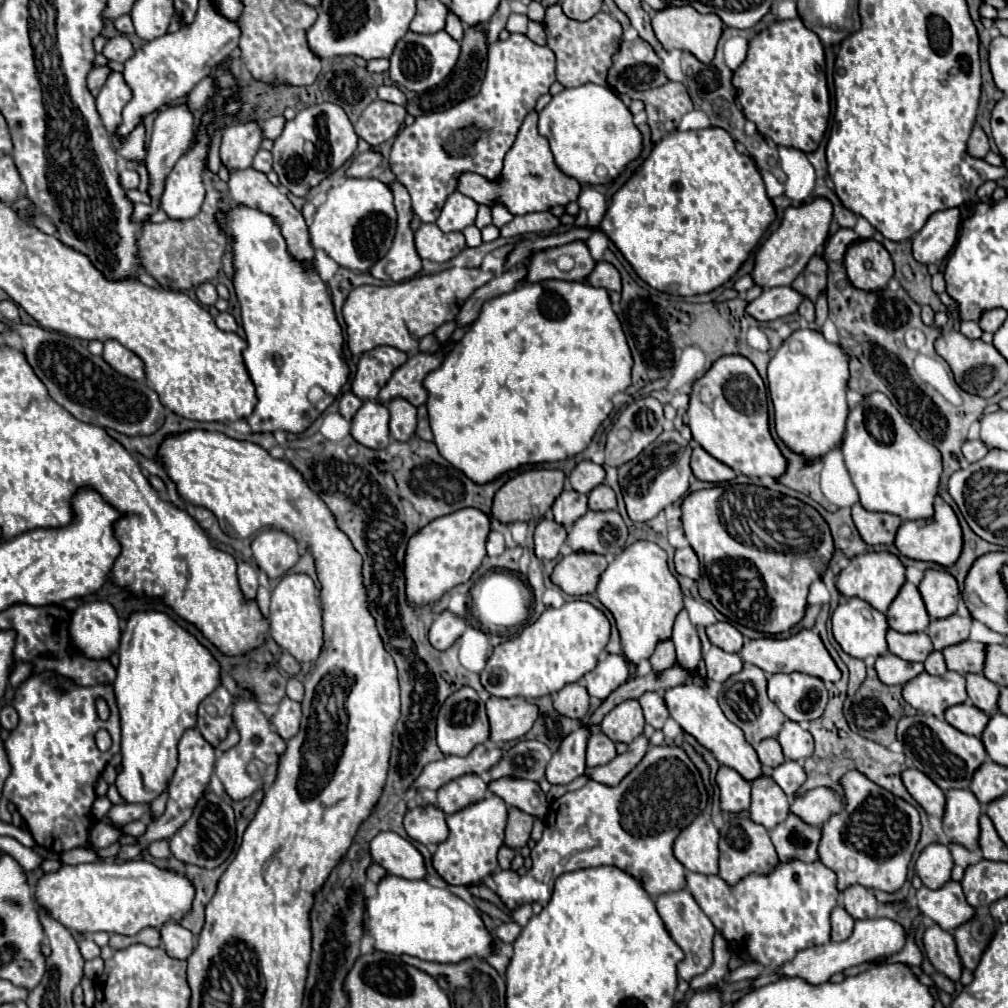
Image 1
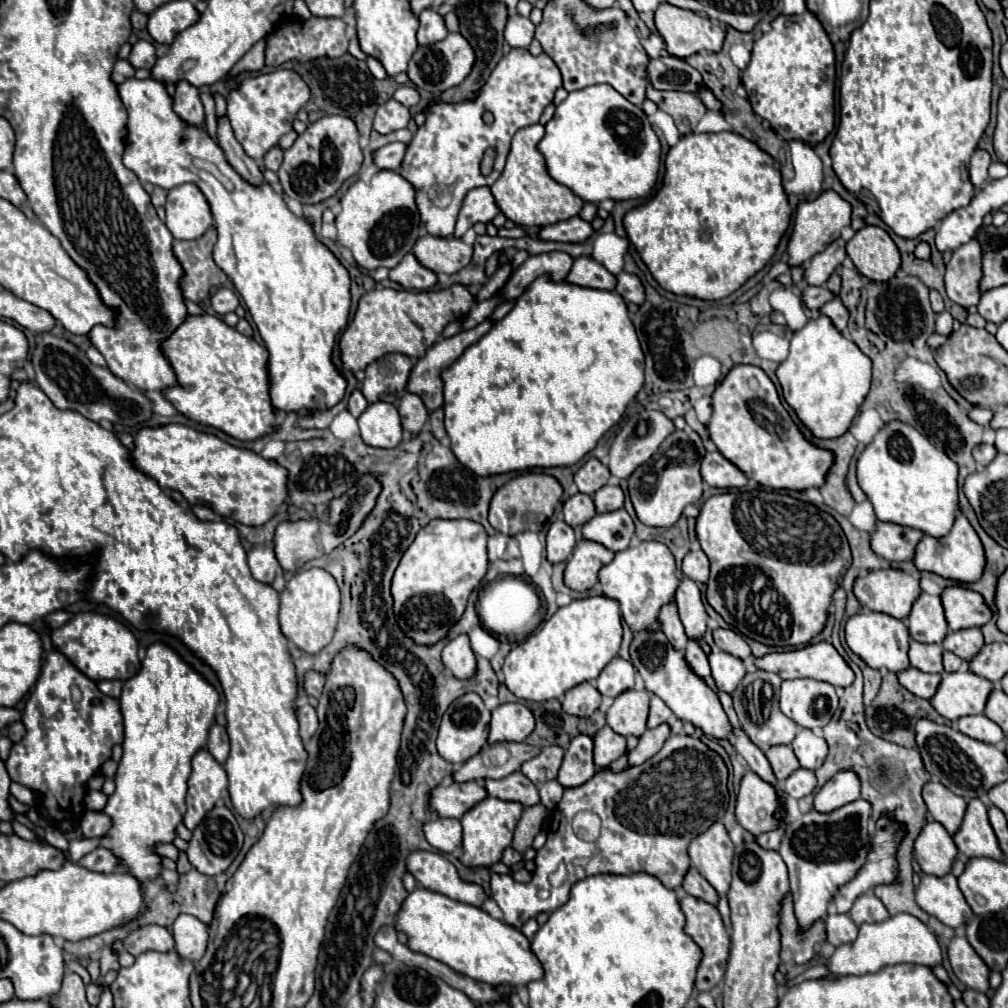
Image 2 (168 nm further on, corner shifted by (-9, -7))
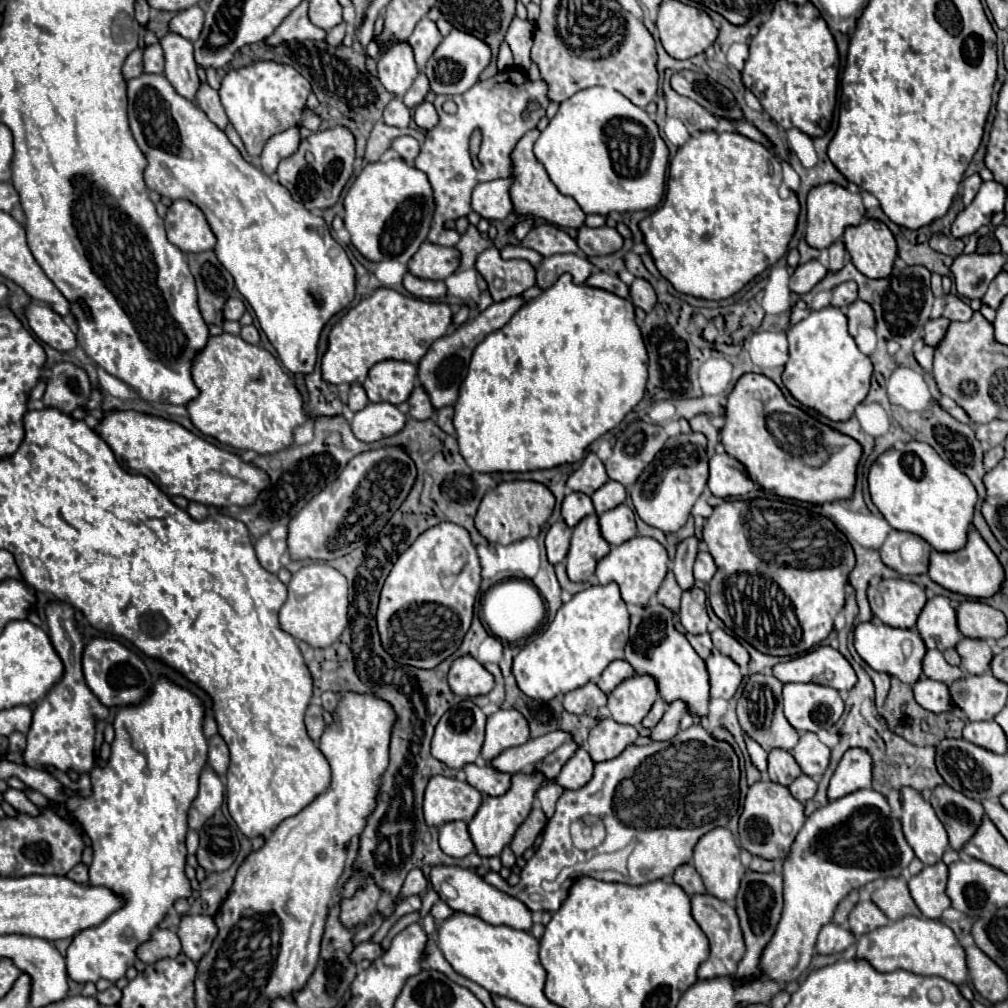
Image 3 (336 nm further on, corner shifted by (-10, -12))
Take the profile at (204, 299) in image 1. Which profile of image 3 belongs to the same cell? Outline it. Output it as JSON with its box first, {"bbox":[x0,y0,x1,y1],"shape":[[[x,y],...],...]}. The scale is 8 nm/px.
{"bbox":[224,298,246,322],"shape":[[[230,298],[226,302],[226,306],[224,306],[224,318],[226,320],[236,320],[238,322],[244,312],[246,312],[246,306],[244,306],[244,302],[240,298]]]}

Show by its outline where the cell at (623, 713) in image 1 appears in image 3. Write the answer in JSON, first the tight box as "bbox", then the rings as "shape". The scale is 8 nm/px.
{"bbox":[608,674,658,724],"shape":[[[634,674],[608,694],[610,716],[620,724],[640,724],[658,696],[658,684],[650,674]]]}

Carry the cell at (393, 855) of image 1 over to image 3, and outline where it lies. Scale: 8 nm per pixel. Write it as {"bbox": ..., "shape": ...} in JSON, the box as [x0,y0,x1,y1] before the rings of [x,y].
{"bbox":[430,866,532,932],"shape":[[[434,866],[430,872],[430,880],[438,892],[440,892],[440,886],[444,882],[450,884],[458,892],[456,898],[446,900],[446,904],[458,912],[476,914],[478,918],[482,918],[484,922],[488,922],[492,926],[510,926],[510,928],[526,930],[526,932],[532,928],[532,912],[528,910],[526,904],[522,904],[520,900],[516,900],[516,898],[500,892],[498,888],[490,886],[484,878],[480,878],[472,870],[464,870],[464,868],[456,868],[456,866]]]}

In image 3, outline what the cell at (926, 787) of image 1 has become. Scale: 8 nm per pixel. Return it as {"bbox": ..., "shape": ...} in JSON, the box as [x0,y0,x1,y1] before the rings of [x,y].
{"bbox":[930,784,982,850],"shape":[[[940,784],[932,790],[930,804],[948,832],[950,846],[954,850],[962,850],[962,846],[976,834],[978,826],[982,824],[982,802],[952,790],[948,784]]]}

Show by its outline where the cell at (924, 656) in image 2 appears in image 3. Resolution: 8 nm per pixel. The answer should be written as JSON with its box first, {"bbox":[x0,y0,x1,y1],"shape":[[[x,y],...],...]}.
{"bbox":[924,650,964,686],"shape":[[[928,650],[924,656],[924,674],[932,680],[944,682],[946,686],[950,686],[952,682],[960,680],[964,676],[960,666],[950,666],[940,650]]]}

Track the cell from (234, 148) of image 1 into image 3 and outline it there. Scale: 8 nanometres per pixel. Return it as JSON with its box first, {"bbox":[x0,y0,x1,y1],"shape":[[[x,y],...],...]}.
{"bbox":[218,60,310,156],"shape":[[[260,60],[250,66],[226,72],[218,94],[222,106],[226,108],[228,120],[234,124],[246,146],[246,152],[258,156],[272,134],[278,134],[300,120],[302,108],[306,106],[306,98],[310,94],[310,82],[288,64]]]}

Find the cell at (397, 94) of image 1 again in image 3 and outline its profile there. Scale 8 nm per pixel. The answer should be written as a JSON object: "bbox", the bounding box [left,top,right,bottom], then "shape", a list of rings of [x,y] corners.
{"bbox":[402,74,430,108],"shape":[[[418,74],[418,78],[416,78],[414,84],[412,84],[412,88],[406,92],[406,96],[404,96],[402,100],[404,100],[404,104],[406,104],[408,108],[414,108],[414,106],[418,106],[418,104],[424,102],[428,90],[430,90],[428,78],[426,78],[424,74]]]}

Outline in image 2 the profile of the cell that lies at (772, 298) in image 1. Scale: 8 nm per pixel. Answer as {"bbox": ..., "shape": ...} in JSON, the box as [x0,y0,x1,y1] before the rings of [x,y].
{"bbox":[801,285,833,311],"shape":[[[807,285],[807,287],[803,289],[803,293],[801,293],[803,305],[805,305],[807,309],[811,309],[811,311],[819,309],[821,305],[825,305],[825,303],[831,301],[831,299],[833,299],[833,293],[827,291],[825,287],[811,287],[811,285]]]}

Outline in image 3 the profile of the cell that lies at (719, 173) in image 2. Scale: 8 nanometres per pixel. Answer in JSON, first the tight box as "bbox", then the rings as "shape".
{"bbox":[640,132,800,300],"shape":[[[698,132],[694,134],[684,146],[678,148],[676,156],[670,162],[670,172],[668,172],[668,184],[666,184],[666,200],[664,204],[654,210],[650,216],[646,216],[640,222],[640,230],[644,234],[644,242],[650,248],[650,254],[660,270],[660,274],[664,278],[668,278],[672,282],[672,286],[682,292],[682,294],[690,294],[690,296],[698,296],[698,298],[706,298],[706,300],[722,300],[722,298],[730,298],[732,294],[736,294],[738,290],[742,290],[752,278],[756,278],[758,274],[762,274],[766,268],[770,268],[772,264],[776,264],[788,250],[788,242],[792,240],[794,232],[796,232],[796,224],[798,224],[798,214],[800,214],[800,204],[794,192],[790,192],[788,198],[780,196],[780,186],[782,186],[782,162],[780,158],[768,150],[766,146],[738,134],[738,132]]]}

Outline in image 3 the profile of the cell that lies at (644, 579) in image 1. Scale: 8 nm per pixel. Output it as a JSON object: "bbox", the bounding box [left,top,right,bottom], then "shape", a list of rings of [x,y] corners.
{"bbox":[596,536,668,606],"shape":[[[634,536],[618,546],[612,546],[612,550],[596,564],[596,576],[600,584],[616,582],[620,586],[624,602],[638,606],[646,606],[650,596],[656,594],[666,572],[668,572],[668,554],[664,546],[658,540],[646,536]]]}

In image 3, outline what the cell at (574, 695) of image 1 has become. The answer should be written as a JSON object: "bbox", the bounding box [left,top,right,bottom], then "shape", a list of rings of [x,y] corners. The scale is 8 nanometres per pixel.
{"bbox":[564,682,606,714],"shape":[[[588,682],[586,686],[564,694],[564,708],[572,714],[586,714],[602,706],[606,706],[606,694],[594,682]]]}

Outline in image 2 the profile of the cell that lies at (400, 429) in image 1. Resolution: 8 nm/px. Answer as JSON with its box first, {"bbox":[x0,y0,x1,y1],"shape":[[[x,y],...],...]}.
{"bbox":[399,393,429,437],"shape":[[[405,393],[405,397],[401,399],[399,415],[401,415],[403,429],[411,437],[417,437],[421,433],[421,429],[425,427],[427,419],[429,419],[429,413],[427,413],[423,401],[417,395],[413,395],[413,393]]]}

